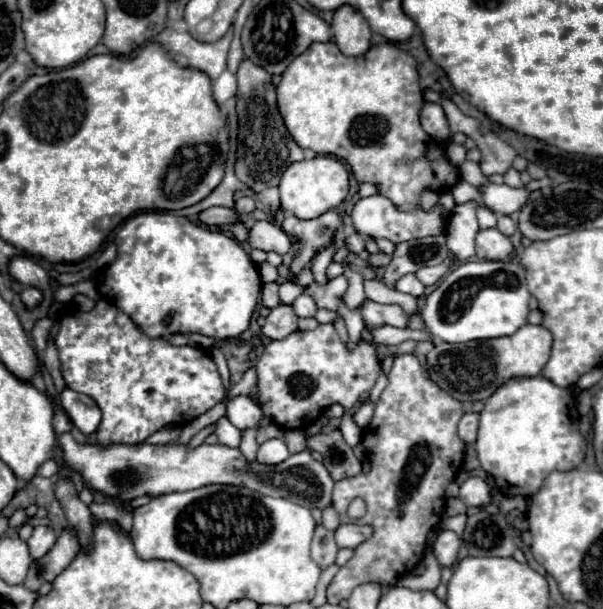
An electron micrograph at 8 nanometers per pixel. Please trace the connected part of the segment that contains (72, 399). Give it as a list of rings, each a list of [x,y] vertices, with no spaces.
[[[65,389],[61,393],[61,405],[69,415],[71,423],[85,435],[91,435],[101,423],[101,409],[89,395]]]

